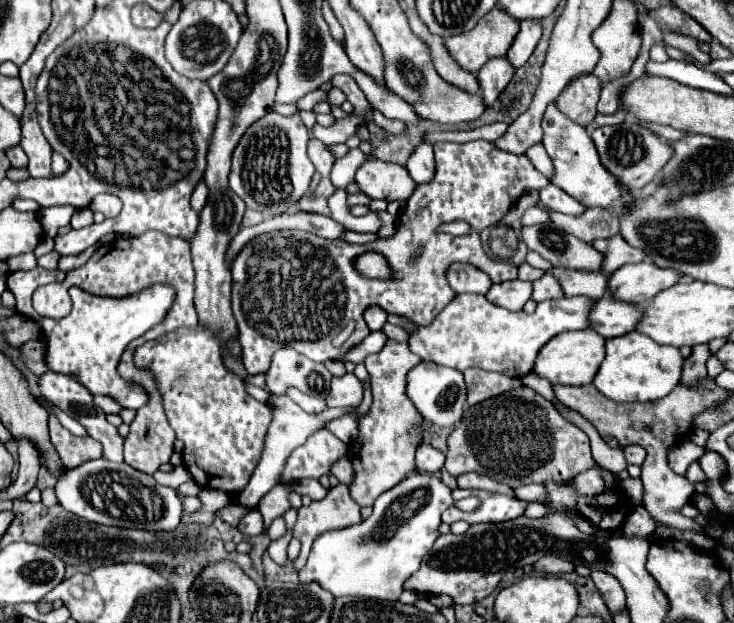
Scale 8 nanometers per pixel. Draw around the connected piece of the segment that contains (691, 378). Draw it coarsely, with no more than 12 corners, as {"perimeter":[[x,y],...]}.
{"perimeter":[[695,346],[685,360],[681,384],[707,376],[705,362],[709,358],[709,346]]}

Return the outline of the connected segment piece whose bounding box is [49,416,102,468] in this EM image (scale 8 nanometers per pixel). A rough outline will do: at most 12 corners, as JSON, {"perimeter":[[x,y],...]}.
{"perimeter":[[49,416],[49,432],[65,468],[102,456],[92,438],[79,438]]}

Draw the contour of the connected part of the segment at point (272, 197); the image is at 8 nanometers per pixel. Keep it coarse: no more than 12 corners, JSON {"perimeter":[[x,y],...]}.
{"perimeter":[[265,114],[233,152],[231,190],[289,212],[315,166],[299,114]]}

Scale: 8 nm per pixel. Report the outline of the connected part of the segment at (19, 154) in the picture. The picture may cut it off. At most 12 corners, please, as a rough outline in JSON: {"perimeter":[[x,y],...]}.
{"perimeter":[[19,146],[7,150],[13,168],[27,168],[27,156]]}

